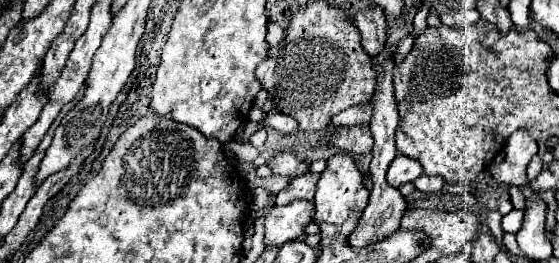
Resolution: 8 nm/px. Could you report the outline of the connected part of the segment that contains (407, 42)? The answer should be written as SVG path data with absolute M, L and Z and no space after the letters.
M412 30L400 41L400 45L398 45L398 49L396 49L396 53L394 53L394 63L398 63L400 59L404 59L404 55L408 53L408 51L412 51L412 47L414 44L414 38L412 37Z

